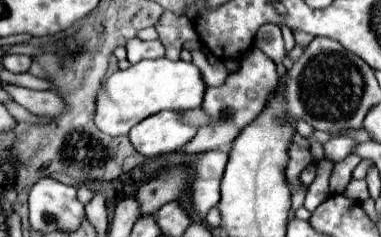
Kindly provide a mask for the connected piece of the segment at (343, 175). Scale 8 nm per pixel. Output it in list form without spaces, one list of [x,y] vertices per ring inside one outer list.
[[[348,155],[346,159],[342,159],[342,161],[338,161],[338,163],[334,165],[334,171],[332,171],[332,175],[330,175],[330,191],[332,191],[332,193],[344,193],[346,185],[348,185],[350,179],[352,179],[352,171],[354,171],[354,167],[356,167],[360,161],[362,161],[362,159],[360,159],[358,155]]]

